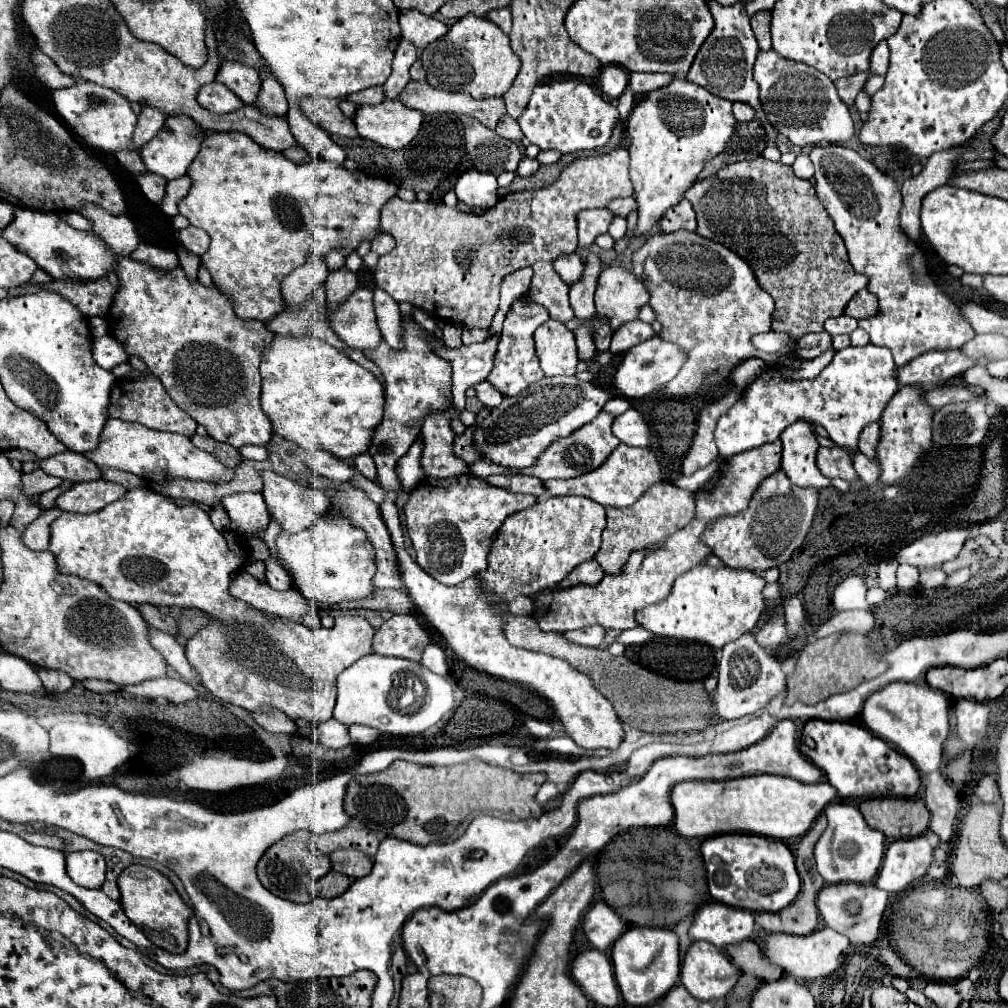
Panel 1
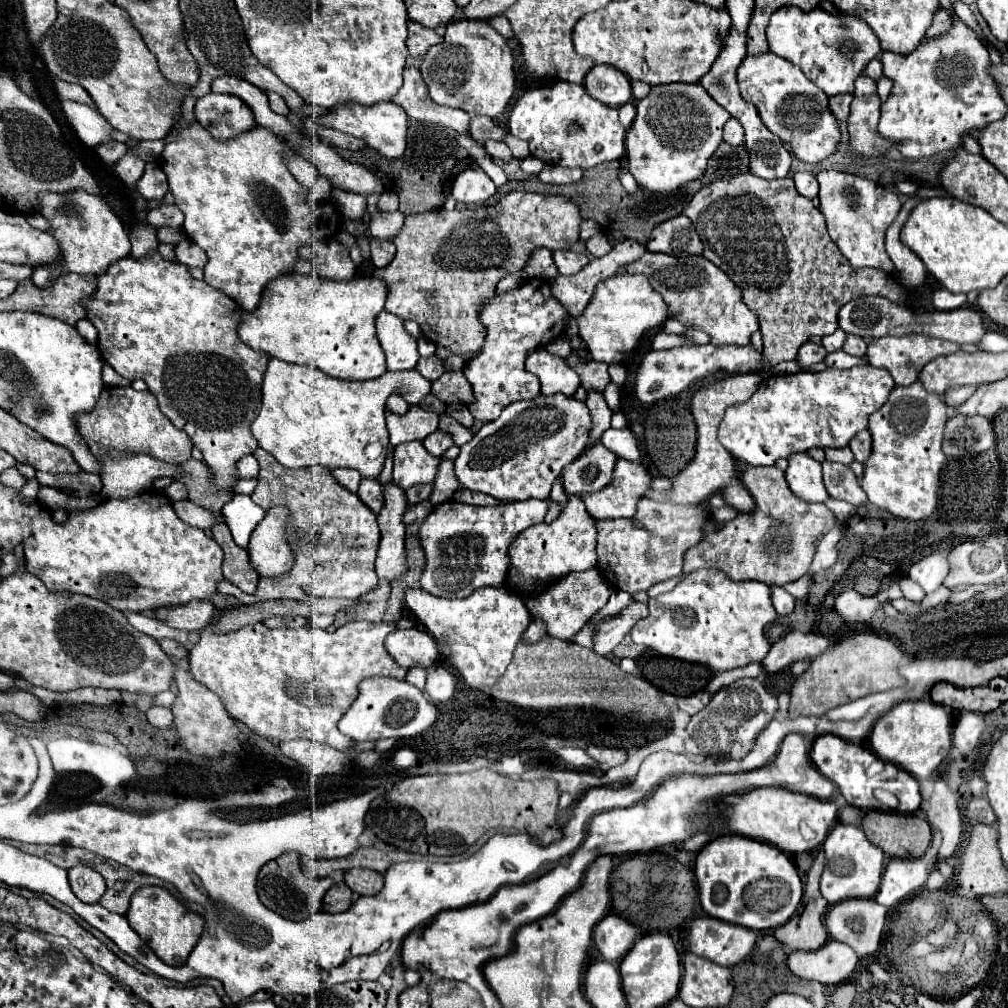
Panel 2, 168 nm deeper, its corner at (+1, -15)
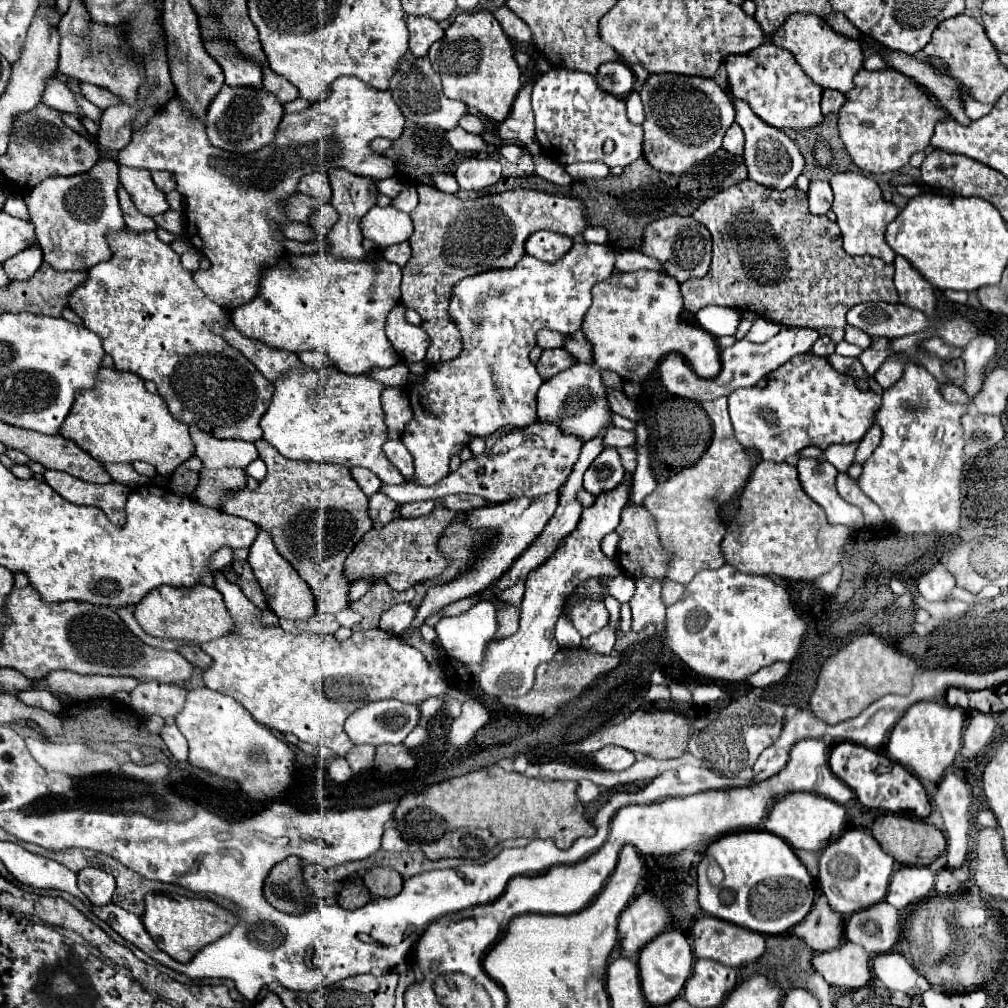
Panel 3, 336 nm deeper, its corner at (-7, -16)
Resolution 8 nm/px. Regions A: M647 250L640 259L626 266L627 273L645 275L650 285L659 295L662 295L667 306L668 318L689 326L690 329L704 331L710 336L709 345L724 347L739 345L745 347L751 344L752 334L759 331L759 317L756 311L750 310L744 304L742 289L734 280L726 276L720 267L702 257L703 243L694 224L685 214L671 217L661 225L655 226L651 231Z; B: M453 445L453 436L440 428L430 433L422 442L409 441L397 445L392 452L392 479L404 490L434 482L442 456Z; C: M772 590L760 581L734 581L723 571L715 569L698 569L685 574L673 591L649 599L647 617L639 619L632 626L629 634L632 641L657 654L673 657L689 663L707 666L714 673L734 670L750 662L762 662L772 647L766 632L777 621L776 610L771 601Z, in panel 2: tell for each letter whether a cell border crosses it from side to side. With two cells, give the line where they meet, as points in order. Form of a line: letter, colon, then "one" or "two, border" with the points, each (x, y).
A: two, border (647, 250), (673, 255), (691, 255), (694, 253), (700, 255)
B: two, border (421, 442), (431, 454), (441, 458)
C: one

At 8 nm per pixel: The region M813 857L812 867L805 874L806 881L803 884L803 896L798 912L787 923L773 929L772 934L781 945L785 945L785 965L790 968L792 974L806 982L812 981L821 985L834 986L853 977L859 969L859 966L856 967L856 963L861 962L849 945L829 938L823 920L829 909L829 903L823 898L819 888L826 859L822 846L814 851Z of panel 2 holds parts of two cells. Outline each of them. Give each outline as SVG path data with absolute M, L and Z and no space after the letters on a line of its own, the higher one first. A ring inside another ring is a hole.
M822 846L814 851L813 857L814 861L812 861L812 867L810 867L805 874L806 881L803 884L803 896L801 904L799 904L798 912L795 916L792 916L787 923L772 930L773 937L777 939L781 945L785 945L786 951L817 951L829 941L829 934L827 933L825 921L823 920L827 909L829 909L829 903L823 898L819 888L819 882L826 859Z
M829 938L817 951L786 951L785 965L792 974L806 982L821 985L838 985L853 977L860 964L859 958L849 945Z

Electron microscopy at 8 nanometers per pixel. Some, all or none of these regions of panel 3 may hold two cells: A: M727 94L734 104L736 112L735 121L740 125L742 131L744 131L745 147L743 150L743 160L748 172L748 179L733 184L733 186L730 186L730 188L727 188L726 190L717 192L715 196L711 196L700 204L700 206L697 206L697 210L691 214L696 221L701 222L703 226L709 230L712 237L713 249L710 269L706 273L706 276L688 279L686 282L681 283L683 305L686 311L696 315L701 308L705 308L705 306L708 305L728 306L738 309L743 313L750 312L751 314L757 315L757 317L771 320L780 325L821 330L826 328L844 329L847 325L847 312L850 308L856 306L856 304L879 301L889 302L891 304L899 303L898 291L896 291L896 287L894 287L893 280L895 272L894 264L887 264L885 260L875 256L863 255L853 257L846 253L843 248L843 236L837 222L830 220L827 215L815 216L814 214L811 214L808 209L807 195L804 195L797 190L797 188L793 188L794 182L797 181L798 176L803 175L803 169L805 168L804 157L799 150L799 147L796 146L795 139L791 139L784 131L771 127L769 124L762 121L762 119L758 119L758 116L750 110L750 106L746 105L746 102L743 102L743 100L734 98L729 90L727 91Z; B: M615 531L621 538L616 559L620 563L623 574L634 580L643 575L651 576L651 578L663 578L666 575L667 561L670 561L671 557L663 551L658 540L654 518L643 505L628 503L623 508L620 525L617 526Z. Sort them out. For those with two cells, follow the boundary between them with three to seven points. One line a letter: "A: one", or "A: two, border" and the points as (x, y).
A: two, border (748, 179), (776, 190), (792, 187)
B: one

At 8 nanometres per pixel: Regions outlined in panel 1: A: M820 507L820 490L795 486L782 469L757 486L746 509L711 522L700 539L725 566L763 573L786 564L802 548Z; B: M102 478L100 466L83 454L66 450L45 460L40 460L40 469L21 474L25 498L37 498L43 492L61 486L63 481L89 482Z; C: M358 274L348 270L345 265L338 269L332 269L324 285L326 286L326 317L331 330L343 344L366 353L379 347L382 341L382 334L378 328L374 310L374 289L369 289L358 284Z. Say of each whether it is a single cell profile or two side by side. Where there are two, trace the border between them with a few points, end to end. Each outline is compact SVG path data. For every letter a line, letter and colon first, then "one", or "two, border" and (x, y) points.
A: one
B: two, border (39, 469), (52, 475), (64, 480)
C: two, border (358, 284), (336, 306), (327, 304)

